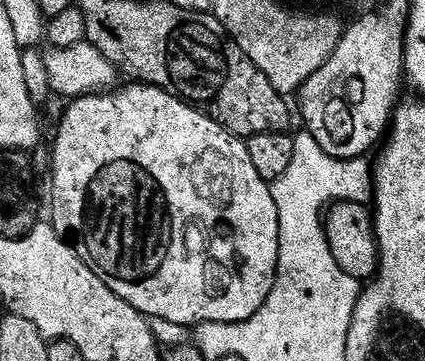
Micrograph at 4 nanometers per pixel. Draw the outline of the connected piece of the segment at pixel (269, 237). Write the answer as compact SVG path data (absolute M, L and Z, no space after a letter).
M131 82L126 86L128 88L116 87L113 94L76 96L68 103L71 105L64 110L63 117L59 120L59 129L55 132L55 144L50 145L51 167L49 177L51 176L52 216L49 217L49 223L51 227L54 228L57 235L73 245L75 253L83 259L85 266L89 266L89 270L93 270L93 274L97 274L97 278L101 278L101 282L105 282L105 286L109 286L109 290L113 290L113 294L117 294L117 298L129 302L145 317L154 318L156 321L158 321L157 319L164 320L167 324L188 324L188 326L204 324L205 322L240 324L249 318L253 318L253 314L257 314L257 310L261 310L261 306L265 306L265 302L275 285L275 275L279 269L279 219L277 218L277 202L273 202L270 183L263 180L261 174L257 174L257 170L253 166L253 158L249 158L246 143L240 137L234 136L233 133L226 132L216 120L209 118L204 112L200 112L198 108L191 107L186 100L177 96L170 96L160 88L152 88L149 84L140 84L138 82Z

